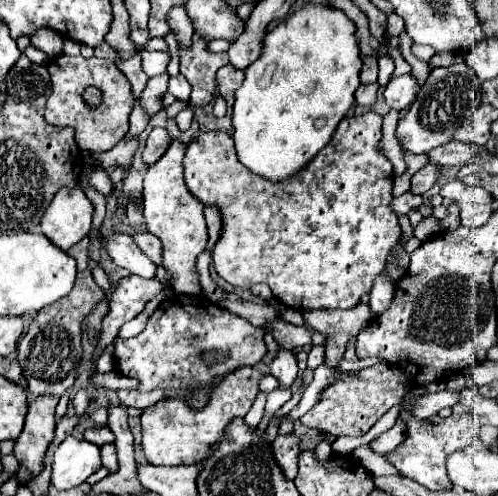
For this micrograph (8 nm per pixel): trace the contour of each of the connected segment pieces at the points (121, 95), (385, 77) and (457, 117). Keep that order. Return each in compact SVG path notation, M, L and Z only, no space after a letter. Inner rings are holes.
M60 55L58 59L48 63L48 71L52 77L52 93L46 103L44 113L46 121L58 127L72 127L80 149L92 153L110 151L128 133L128 115L134 105L134 97L128 87L126 75L110 59L98 59L98 57L84 59L82 55L78 57ZM86 87L98 87L102 91L102 105L98 107L86 105L82 97Z
M384 55L384 57L380 57L380 59L378 59L378 69L378 84L380 84L380 86L386 86L394 71L394 61L392 61L388 55Z
M466 61L454 63L450 67L432 69L426 83L420 89L420 95L416 97L416 103L412 103L410 113L400 121L396 129L396 137L400 145L410 153L428 153L430 149L448 143L456 127L460 127L460 123L468 119L472 111L476 111L476 107L480 105L480 97L482 97L480 81L474 69ZM446 103L448 103L448 111L446 111Z

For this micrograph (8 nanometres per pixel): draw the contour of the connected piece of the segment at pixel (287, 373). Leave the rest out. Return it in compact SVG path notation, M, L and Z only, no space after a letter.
M280 349L278 357L270 365L270 375L274 375L278 379L280 389L290 389L292 383L296 381L296 377L298 377L298 361L296 361L296 357L290 351Z

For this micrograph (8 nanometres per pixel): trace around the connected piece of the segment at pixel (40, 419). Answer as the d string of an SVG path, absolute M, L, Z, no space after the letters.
M56 395L30 397L24 429L14 443L16 459L22 461L34 477L42 471L42 457L54 439L56 403Z

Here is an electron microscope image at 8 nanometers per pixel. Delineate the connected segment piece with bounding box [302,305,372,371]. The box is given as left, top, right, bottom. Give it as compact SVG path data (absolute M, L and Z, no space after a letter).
M356 305L352 309L303 311L307 326L320 331L330 341L325 345L324 363L338 371L338 363L344 357L346 341L368 327L372 311L368 305Z

